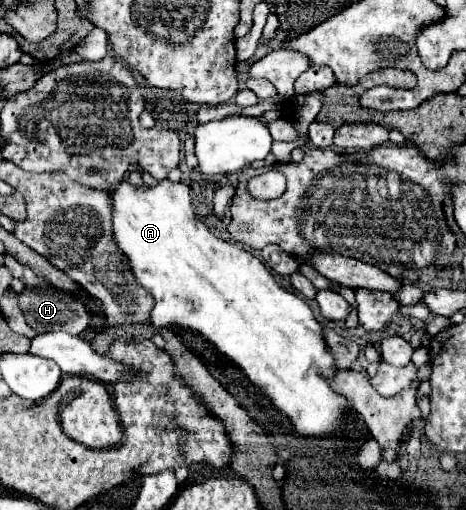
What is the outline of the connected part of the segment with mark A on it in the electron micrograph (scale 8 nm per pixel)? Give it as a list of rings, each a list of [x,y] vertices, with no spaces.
[[[123,177],[115,189],[107,191],[107,195],[111,201],[113,241],[129,259],[131,273],[137,283],[155,299],[151,309],[151,322],[155,327],[197,331],[217,349],[219,355],[241,369],[259,393],[265,395],[277,411],[291,421],[301,437],[319,437],[325,433],[363,433],[359,415],[353,411],[351,401],[331,387],[331,381],[339,369],[335,365],[333,351],[325,343],[323,325],[315,319],[311,307],[299,295],[279,287],[273,273],[251,251],[217,239],[205,223],[195,217],[189,185],[169,179],[161,179],[155,185],[131,185]]]

